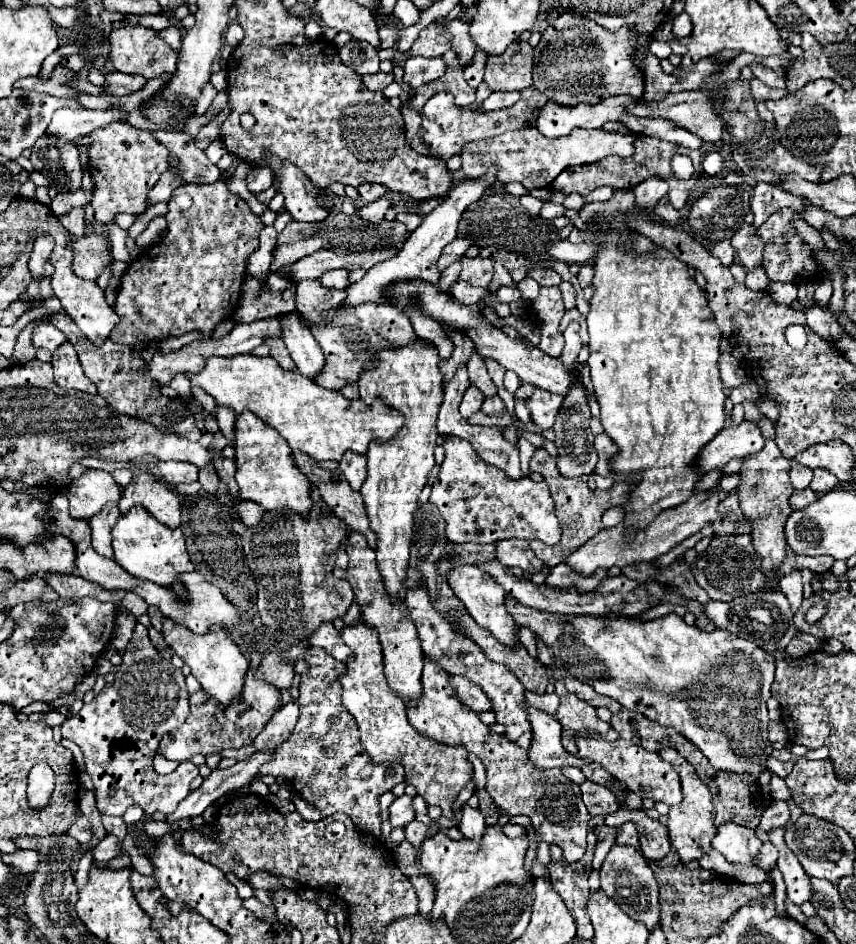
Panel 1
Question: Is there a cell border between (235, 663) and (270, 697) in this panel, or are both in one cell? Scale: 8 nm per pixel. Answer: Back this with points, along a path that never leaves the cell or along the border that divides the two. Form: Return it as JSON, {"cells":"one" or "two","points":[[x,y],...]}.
{"cells":"two","points":[[202,688],[206,691],[207,695],[216,699],[220,704],[228,705],[232,703],[241,695],[243,690],[244,680],[249,670],[248,658]]}

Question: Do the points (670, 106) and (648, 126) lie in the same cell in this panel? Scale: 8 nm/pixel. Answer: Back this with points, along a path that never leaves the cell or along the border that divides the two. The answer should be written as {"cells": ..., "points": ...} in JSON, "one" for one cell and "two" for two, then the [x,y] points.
{"cells":"two","points":[[628,114],[642,118],[670,119],[670,122],[675,122],[676,126],[683,127],[683,129],[694,133],[704,142]]}

